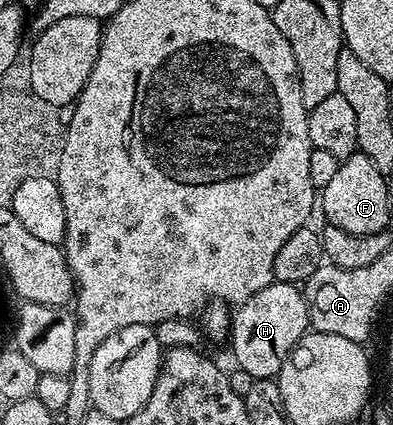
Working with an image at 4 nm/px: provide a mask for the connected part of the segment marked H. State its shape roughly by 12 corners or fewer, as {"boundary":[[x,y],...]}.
{"boundary":[[295,284],[237,304],[228,340],[251,380],[273,379],[310,318]]}

